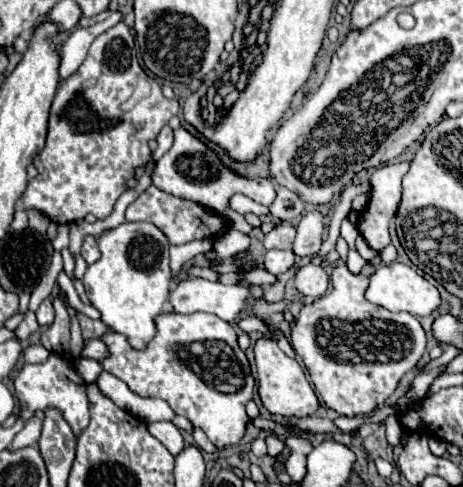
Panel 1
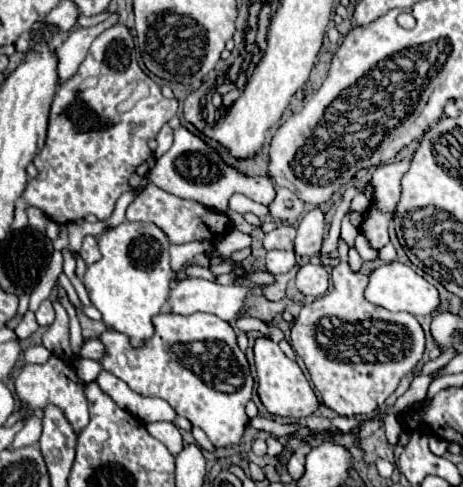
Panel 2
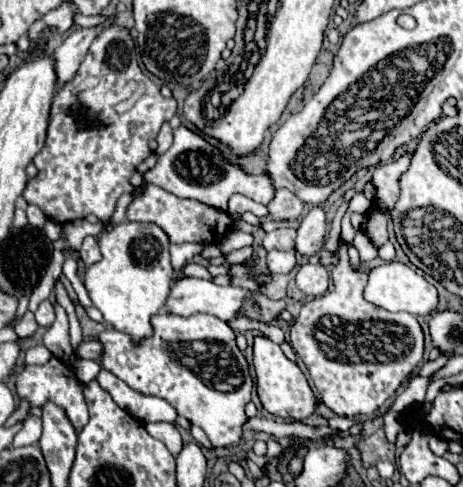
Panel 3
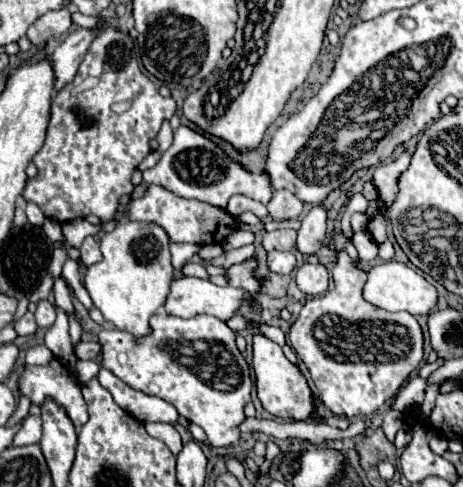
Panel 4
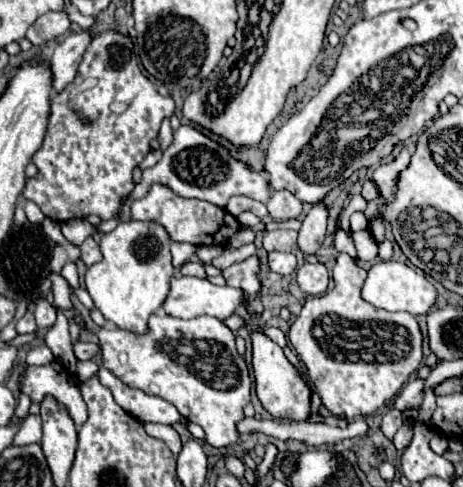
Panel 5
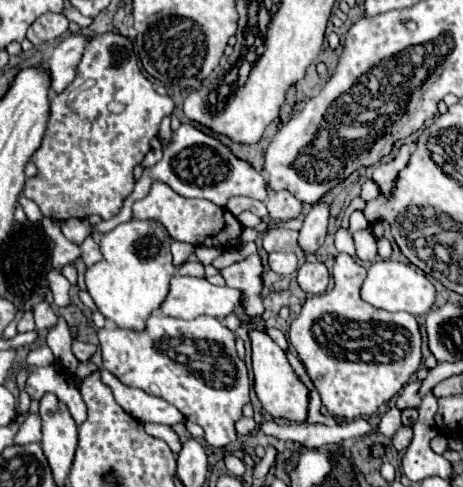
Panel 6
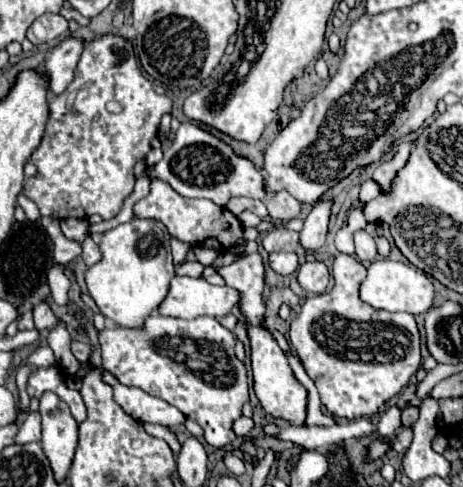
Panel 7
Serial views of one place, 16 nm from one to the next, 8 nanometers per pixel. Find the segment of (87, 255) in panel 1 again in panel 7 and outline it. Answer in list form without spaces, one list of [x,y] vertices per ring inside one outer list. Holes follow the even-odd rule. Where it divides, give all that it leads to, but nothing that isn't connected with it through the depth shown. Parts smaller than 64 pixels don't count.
[[[88,236],[84,242],[82,242],[82,260],[86,262],[86,266],[92,266],[100,260],[100,248],[98,244],[92,240],[92,236]]]

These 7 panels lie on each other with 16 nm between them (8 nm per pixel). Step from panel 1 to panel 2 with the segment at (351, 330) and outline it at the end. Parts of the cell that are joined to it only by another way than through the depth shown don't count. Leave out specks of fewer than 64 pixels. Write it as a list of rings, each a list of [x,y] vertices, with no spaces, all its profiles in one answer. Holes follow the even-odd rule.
[[[342,250],[338,266],[332,270],[332,292],[316,298],[310,304],[304,304],[300,316],[292,324],[290,334],[290,344],[308,368],[316,396],[330,410],[348,418],[374,414],[394,394],[400,380],[416,368],[426,348],[426,336],[418,320],[408,312],[394,314],[370,304],[364,298],[364,282],[368,282],[368,276],[362,272],[352,272],[348,268],[348,254]]]

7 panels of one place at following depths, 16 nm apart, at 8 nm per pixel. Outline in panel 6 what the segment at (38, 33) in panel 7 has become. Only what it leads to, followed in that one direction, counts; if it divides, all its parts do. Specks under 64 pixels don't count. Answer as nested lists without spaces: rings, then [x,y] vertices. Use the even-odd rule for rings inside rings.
[[[48,12],[44,16],[40,16],[30,28],[28,28],[28,34],[26,38],[34,44],[34,46],[40,46],[40,44],[46,44],[50,40],[56,40],[60,36],[64,36],[68,32],[68,26],[70,26],[70,20],[62,14],[62,12]]]

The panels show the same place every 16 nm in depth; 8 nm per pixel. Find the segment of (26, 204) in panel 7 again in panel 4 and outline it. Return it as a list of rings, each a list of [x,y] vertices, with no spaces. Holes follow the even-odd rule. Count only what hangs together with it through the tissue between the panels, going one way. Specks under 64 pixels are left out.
[[[26,204],[26,216],[28,216],[28,222],[38,228],[42,228],[42,224],[46,220],[46,216],[42,214],[42,210],[36,204]]]

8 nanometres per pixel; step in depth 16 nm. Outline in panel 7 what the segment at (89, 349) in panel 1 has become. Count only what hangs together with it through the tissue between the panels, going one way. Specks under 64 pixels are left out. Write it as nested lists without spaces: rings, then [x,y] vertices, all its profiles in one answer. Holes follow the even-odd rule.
[[[72,341],[71,343],[71,351],[76,359],[83,363],[90,359],[91,353],[94,348],[90,345],[86,345],[79,341]]]

